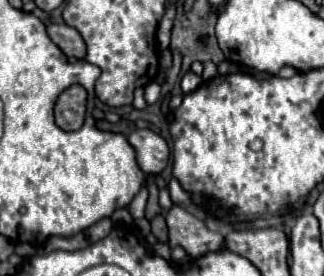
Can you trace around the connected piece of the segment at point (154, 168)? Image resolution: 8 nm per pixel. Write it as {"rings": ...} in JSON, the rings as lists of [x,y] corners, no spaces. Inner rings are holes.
{"rings":[[[144,128],[144,130],[134,130],[128,136],[128,142],[136,150],[136,160],[148,176],[162,174],[162,170],[168,166],[168,158],[170,158],[168,144],[164,142],[162,136]]]}

